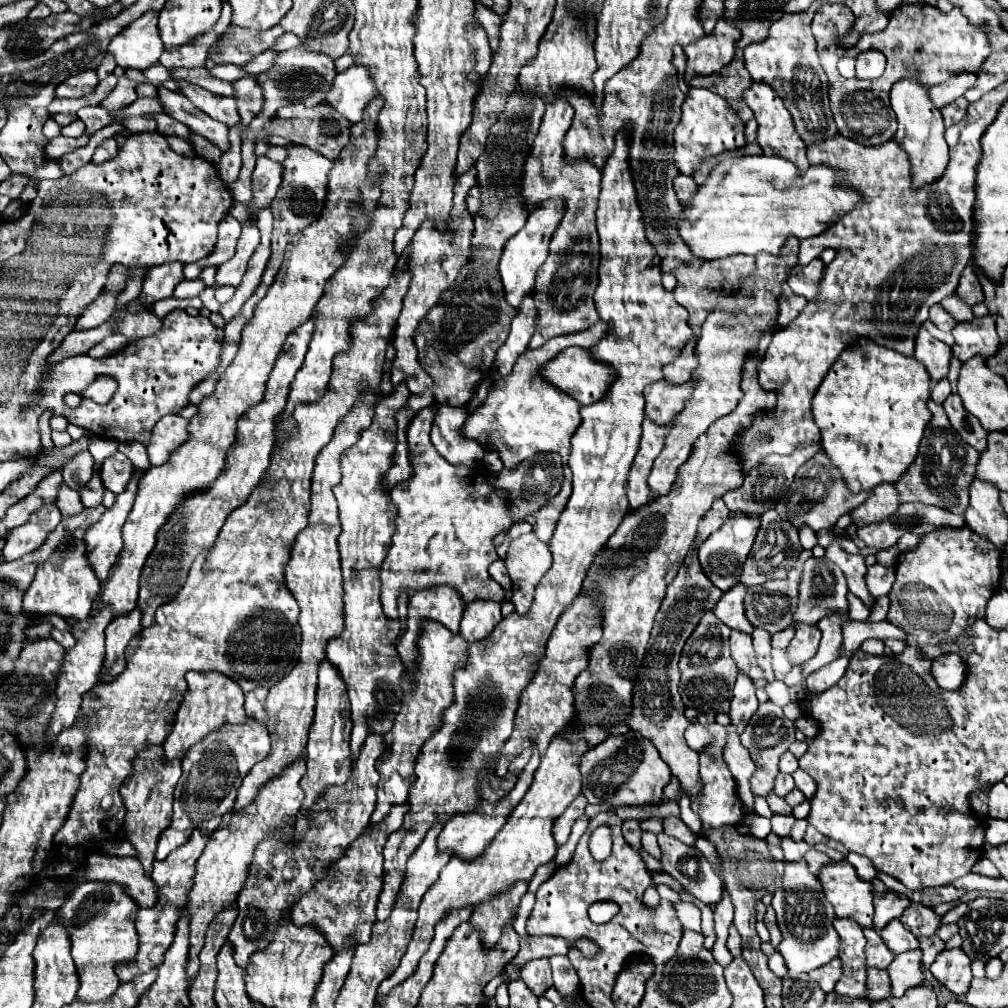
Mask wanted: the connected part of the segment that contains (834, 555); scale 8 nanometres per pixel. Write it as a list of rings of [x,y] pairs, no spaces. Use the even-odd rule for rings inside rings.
[[[835,538],[833,544],[827,548],[827,554],[825,554],[829,560],[833,560],[845,574],[847,578],[847,586],[849,590],[853,590],[853,594],[857,594],[857,598],[861,598],[867,606],[873,606],[875,598],[867,592],[865,588],[865,572],[867,572],[867,566],[865,566],[865,560],[863,556],[855,556],[855,554],[847,554],[843,548],[841,548],[841,540]]]

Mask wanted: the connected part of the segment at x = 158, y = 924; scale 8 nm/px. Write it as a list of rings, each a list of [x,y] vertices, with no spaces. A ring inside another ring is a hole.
[[[213,818],[207,822],[201,822],[201,826],[197,826],[197,830],[193,830],[189,842],[177,850],[173,850],[163,862],[155,862],[153,864],[153,872],[151,878],[157,886],[157,904],[151,908],[139,908],[137,914],[137,934],[139,934],[139,948],[133,960],[129,962],[121,962],[117,964],[117,976],[121,982],[129,982],[133,980],[137,974],[145,974],[151,968],[161,966],[161,958],[165,954],[165,950],[171,946],[173,942],[173,934],[175,934],[175,924],[179,920],[179,908],[185,906],[185,896],[189,892],[193,874],[195,874],[195,862],[201,856],[201,850],[205,850],[205,842],[209,842],[211,834],[217,830],[221,818]]]

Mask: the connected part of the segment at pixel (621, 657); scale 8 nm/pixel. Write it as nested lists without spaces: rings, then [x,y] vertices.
[[[759,358],[745,362],[741,380],[745,396],[731,414],[713,422],[713,426],[697,438],[693,452],[681,466],[671,492],[627,514],[585,574],[581,594],[597,602],[603,620],[603,636],[601,642],[589,648],[587,668],[589,674],[593,674],[593,678],[589,678],[593,694],[601,694],[597,702],[631,702],[655,614],[665,598],[667,586],[677,576],[677,570],[695,540],[699,520],[717,498],[723,498],[729,490],[743,484],[741,460],[733,452],[733,438],[751,424],[755,412],[775,408],[775,394],[765,392],[757,382],[757,364]]]

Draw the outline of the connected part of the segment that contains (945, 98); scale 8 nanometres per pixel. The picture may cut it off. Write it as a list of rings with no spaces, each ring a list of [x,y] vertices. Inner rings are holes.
[[[965,72],[965,74],[953,76],[951,80],[943,82],[941,86],[929,88],[929,96],[931,96],[931,100],[933,100],[933,104],[937,108],[943,108],[945,104],[951,104],[959,96],[963,96],[973,86],[975,86],[975,74],[967,74]]]

